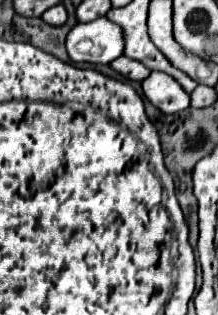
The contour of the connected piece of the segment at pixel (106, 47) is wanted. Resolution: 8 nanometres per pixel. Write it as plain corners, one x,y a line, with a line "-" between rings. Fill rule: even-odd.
97,18
87,24
77,24
67,34
67,52
73,62
109,64
123,56
125,38
121,26
109,18
-
79,46
83,50
79,50

